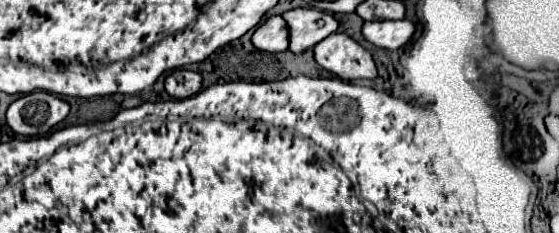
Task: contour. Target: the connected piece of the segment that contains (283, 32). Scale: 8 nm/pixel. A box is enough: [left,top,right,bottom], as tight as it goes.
[251,16,289,52]

